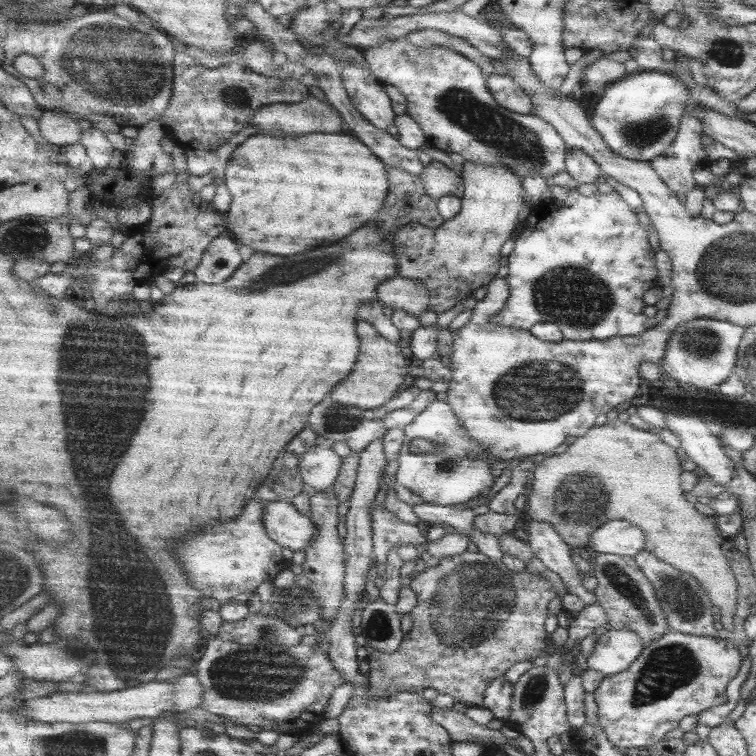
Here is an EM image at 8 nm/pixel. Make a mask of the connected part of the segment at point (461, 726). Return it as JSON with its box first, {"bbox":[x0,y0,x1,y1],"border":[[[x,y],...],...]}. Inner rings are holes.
{"bbox":[429,708,507,742],"border":[[[433,708],[429,716],[435,720],[435,724],[445,726],[455,742],[507,742],[507,736],[503,736],[499,730],[481,726],[453,708]]]}

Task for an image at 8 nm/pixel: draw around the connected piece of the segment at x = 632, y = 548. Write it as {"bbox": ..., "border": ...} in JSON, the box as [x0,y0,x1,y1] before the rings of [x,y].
{"bbox":[591,520,645,558],"border":[[[611,520],[591,536],[591,554],[635,558],[639,552],[645,552],[645,536],[639,528],[623,520]]]}

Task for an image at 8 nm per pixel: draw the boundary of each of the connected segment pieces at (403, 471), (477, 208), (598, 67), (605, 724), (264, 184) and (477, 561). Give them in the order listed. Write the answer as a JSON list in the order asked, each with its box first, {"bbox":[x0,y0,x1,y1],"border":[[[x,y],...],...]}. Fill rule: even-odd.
[{"bbox":[397,400,499,506],"border":[[[435,400],[425,412],[421,412],[413,424],[405,428],[405,440],[399,452],[401,468],[397,472],[397,484],[413,490],[423,498],[425,504],[435,506],[455,506],[467,504],[471,498],[477,498],[489,492],[499,478],[493,474],[493,460],[487,448],[483,448],[475,438],[469,436],[469,430],[459,422],[453,412],[453,406],[447,402]],[[425,440],[433,442],[437,448],[429,454],[415,454],[411,448],[413,442]]]},{"bbox":[395,160,535,314],"border":[[[467,160],[463,164],[463,172],[461,172],[463,180],[465,180],[465,196],[463,196],[463,210],[459,212],[459,216],[455,216],[453,220],[447,220],[443,226],[429,228],[429,226],[421,226],[421,224],[409,224],[405,228],[401,228],[395,236],[395,254],[399,260],[399,276],[401,278],[411,278],[411,280],[421,280],[429,286],[433,298],[431,298],[431,314],[443,314],[453,310],[459,302],[463,302],[465,298],[473,296],[473,292],[481,286],[489,286],[493,280],[497,280],[497,272],[501,268],[501,248],[503,244],[513,236],[515,226],[519,224],[519,220],[535,214],[535,208],[529,204],[527,196],[525,196],[525,186],[523,180],[515,174],[513,168],[509,168],[507,164],[495,162],[495,164],[483,164],[483,162],[473,162]]]},{"bbox":[579,58,631,92],"border":[[[599,58],[595,60],[587,72],[585,72],[585,82],[579,86],[583,92],[605,92],[609,86],[629,78],[631,74],[625,72],[625,64],[613,62],[611,58]]]},{"bbox":[593,632,743,754],"border":[[[667,632],[661,638],[649,642],[625,672],[607,676],[599,682],[593,692],[593,700],[597,704],[597,724],[603,728],[607,740],[613,742],[617,750],[623,750],[623,754],[635,754],[639,748],[647,748],[649,744],[663,740],[667,732],[679,726],[683,716],[693,716],[713,706],[725,704],[725,688],[735,678],[741,660],[743,658],[739,656],[737,646],[729,638],[719,640],[711,636]]]},{"bbox":[225,132,389,256],"border":[[[267,132],[251,136],[241,144],[229,166],[225,184],[233,194],[231,210],[227,212],[227,228],[241,244],[255,248],[257,252],[269,252],[277,256],[291,256],[319,246],[329,246],[371,220],[383,208],[389,190],[389,174],[385,164],[353,134],[309,134],[309,136],[285,136],[275,138]]]},{"bbox":[369,552,559,706],"border":[[[463,552],[441,560],[439,566],[425,568],[421,574],[415,574],[409,586],[417,596],[417,604],[411,612],[413,628],[397,652],[375,650],[369,656],[371,700],[387,700],[401,692],[421,694],[425,688],[435,688],[439,694],[449,694],[455,702],[481,706],[493,680],[505,676],[515,668],[515,664],[551,654],[545,622],[555,612],[559,596],[553,582],[539,574],[529,574],[527,570],[511,572],[501,560],[493,560],[483,552]]]}]

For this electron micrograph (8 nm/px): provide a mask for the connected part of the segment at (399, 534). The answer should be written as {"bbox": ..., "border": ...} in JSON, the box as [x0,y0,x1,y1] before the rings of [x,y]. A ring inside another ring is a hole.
{"bbox":[371,500,431,570],"border":[[[375,500],[371,512],[371,526],[373,526],[373,540],[375,540],[375,556],[379,562],[379,568],[383,570],[389,564],[389,552],[403,546],[415,546],[425,550],[431,540],[423,536],[419,526],[401,522],[397,514],[389,512],[385,502],[379,504]]]}

